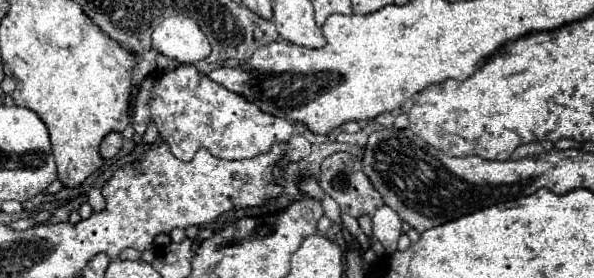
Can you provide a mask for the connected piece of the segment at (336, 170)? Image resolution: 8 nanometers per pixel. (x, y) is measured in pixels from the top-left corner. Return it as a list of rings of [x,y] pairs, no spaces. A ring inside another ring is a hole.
[[[337,152],[337,154],[331,154],[323,160],[321,174],[319,174],[319,186],[323,188],[325,194],[329,194],[339,204],[341,212],[351,214],[355,218],[359,218],[363,214],[371,216],[371,214],[375,214],[375,210],[379,206],[383,206],[383,198],[371,186],[371,182],[367,182],[367,176],[361,170],[361,160],[357,156],[347,154],[347,152]]]

